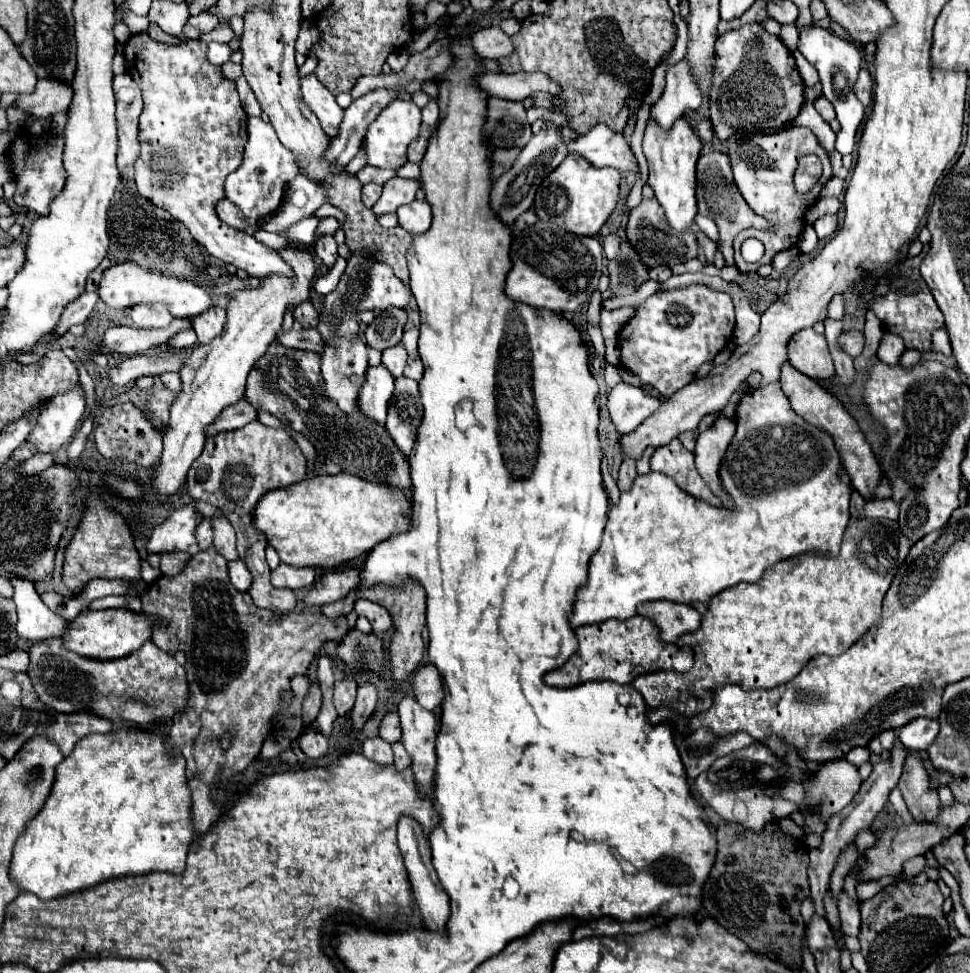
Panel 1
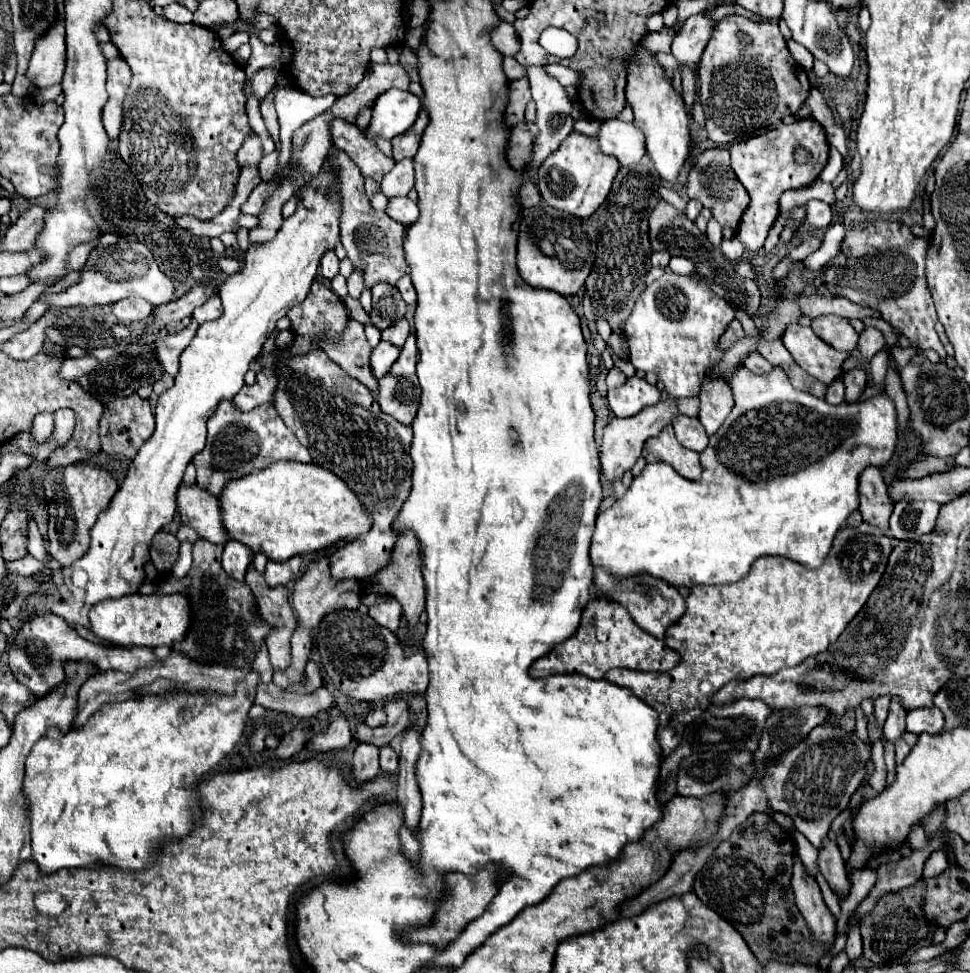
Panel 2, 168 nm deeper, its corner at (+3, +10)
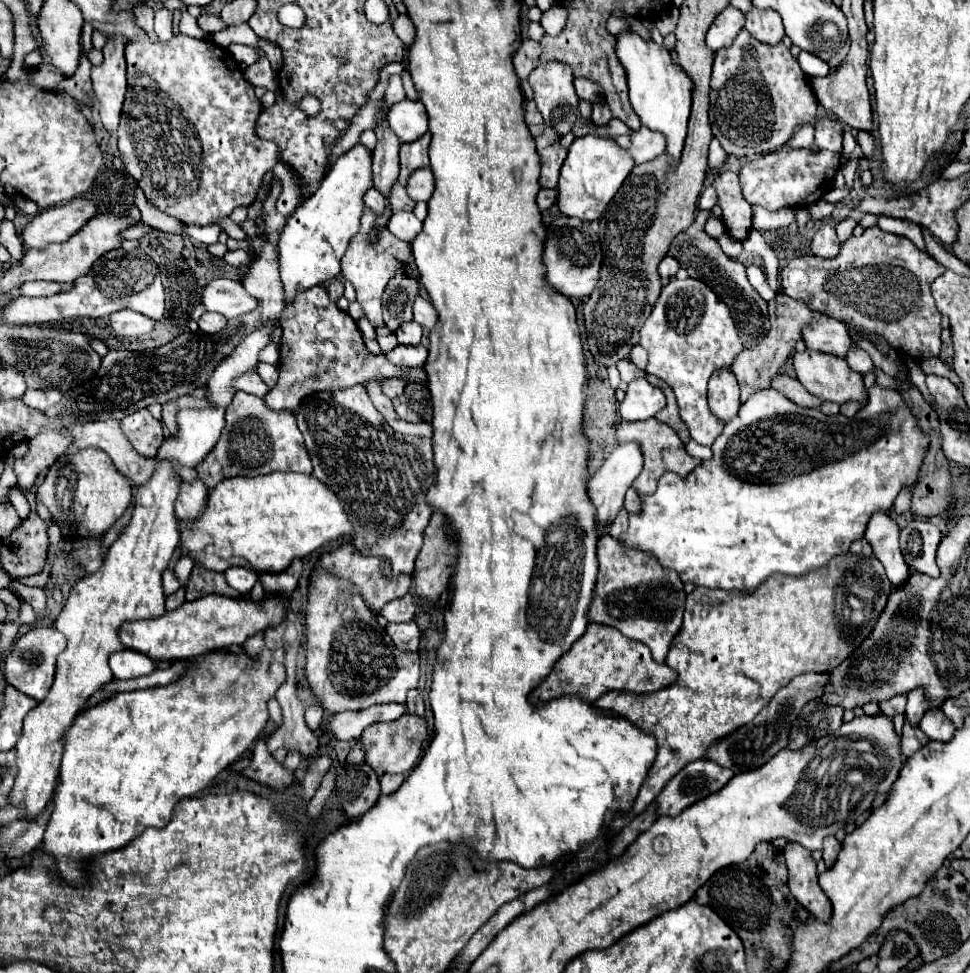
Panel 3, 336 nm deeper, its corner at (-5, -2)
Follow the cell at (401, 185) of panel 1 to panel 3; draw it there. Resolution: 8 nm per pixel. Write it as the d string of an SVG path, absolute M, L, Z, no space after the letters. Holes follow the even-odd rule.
M419 168L415 170L409 180L407 180L407 194L415 202L427 202L433 194L433 174L429 168Z

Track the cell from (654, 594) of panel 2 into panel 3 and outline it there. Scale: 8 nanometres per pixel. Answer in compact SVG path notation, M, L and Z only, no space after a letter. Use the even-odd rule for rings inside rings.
M603 534L599 538L597 556L599 576L589 620L613 626L627 638L647 644L655 662L665 662L667 650L683 624L685 590L683 582L679 582L679 574L663 570L659 562L655 562L655 558L647 558L647 554L627 554L625 550L619 550L619 542L611 534Z

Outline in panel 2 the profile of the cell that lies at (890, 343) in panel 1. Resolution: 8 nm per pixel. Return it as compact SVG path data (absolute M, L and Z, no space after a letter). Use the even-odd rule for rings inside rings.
M865 328L859 336L859 344L857 344L857 350L863 358L871 360L879 350L883 350L883 346L887 346L883 334L877 330L877 328Z

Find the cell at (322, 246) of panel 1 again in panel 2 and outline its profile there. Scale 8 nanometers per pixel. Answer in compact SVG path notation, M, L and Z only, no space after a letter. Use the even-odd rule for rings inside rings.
M327 252L323 256L323 260L321 260L321 274L327 280L331 280L331 278L335 278L339 274L339 258L335 256L335 252Z

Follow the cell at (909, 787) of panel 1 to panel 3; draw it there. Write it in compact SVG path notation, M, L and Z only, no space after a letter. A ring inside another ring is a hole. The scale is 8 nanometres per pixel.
M903 726L903 736L901 736L901 750L903 750L903 756L905 758L911 758L919 748L923 748L925 744L929 742L929 738L919 730L919 728L913 728L913 726Z

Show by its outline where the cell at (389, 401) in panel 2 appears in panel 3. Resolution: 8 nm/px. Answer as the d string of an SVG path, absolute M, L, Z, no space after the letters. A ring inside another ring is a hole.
M407 384L407 390L401 396L393 398L393 406L395 412L407 422L431 422L431 396L425 384Z

